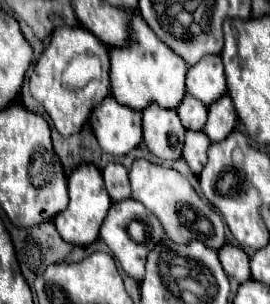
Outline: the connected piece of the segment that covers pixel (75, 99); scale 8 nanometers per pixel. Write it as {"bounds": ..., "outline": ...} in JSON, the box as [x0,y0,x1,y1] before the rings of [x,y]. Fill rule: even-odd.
{"bounds":[30,27,110,135],"outline":[[[58,27],[52,33],[50,43],[42,51],[38,63],[34,65],[34,73],[30,77],[30,93],[46,109],[46,113],[50,115],[50,119],[52,119],[54,127],[58,129],[58,133],[60,135],[72,135],[72,133],[78,133],[82,129],[82,125],[88,121],[90,111],[94,109],[94,105],[98,105],[110,93],[108,69],[110,69],[108,49],[106,49],[104,43],[100,43],[100,39],[96,39],[84,27]],[[76,55],[96,55],[102,63],[102,79],[92,79],[82,89],[66,89],[62,85],[62,73]]]}

